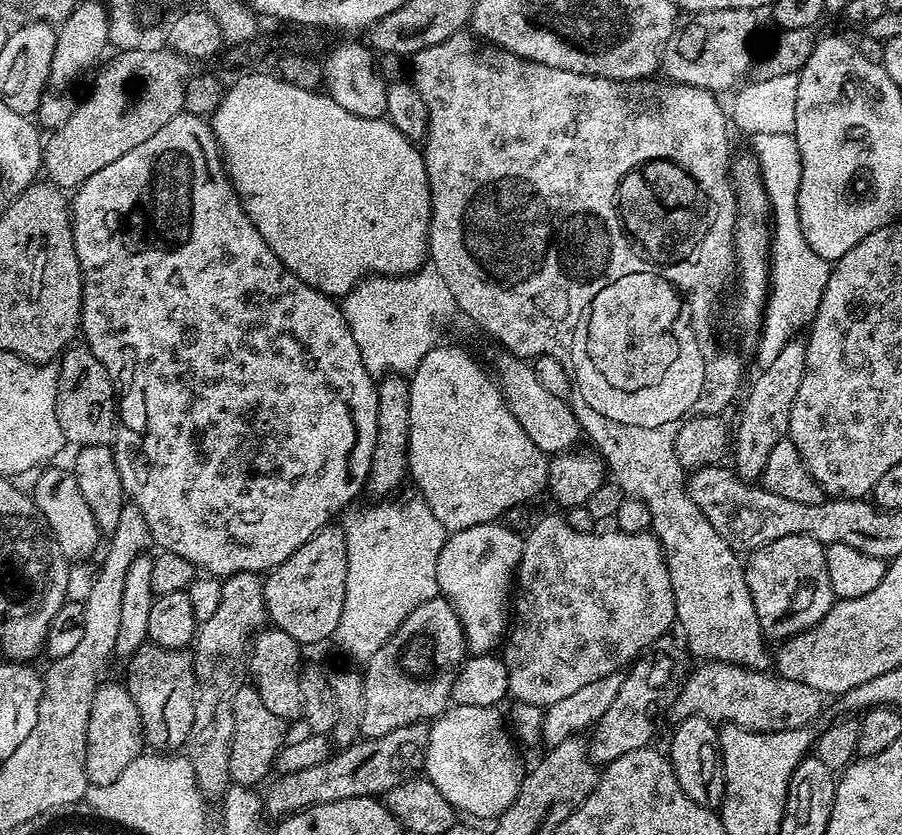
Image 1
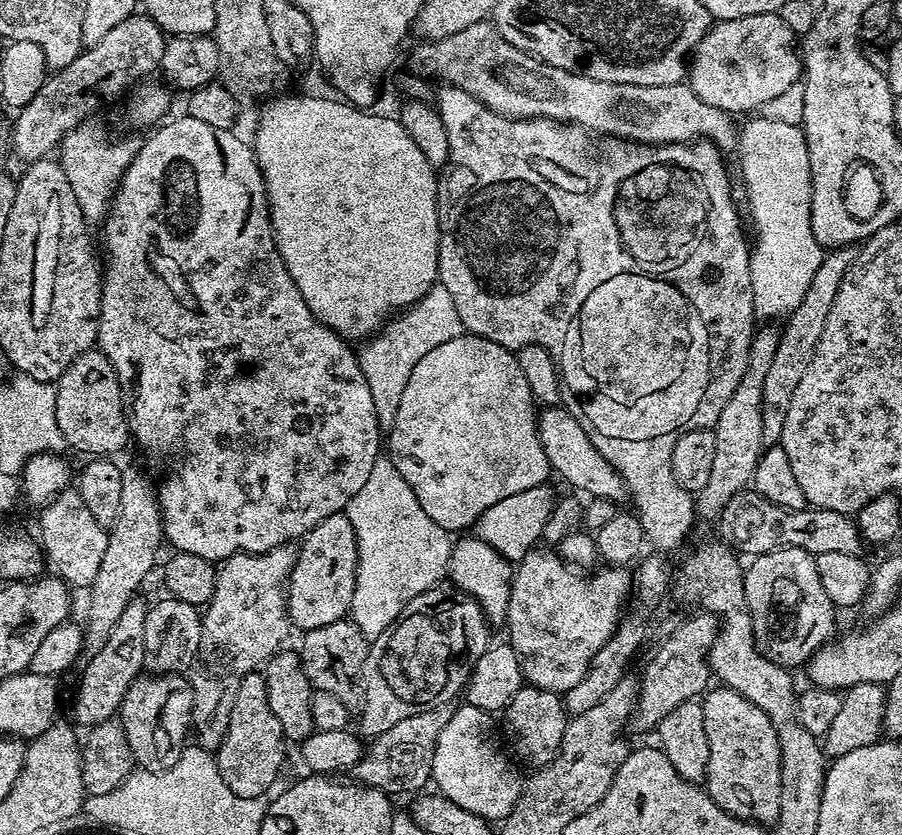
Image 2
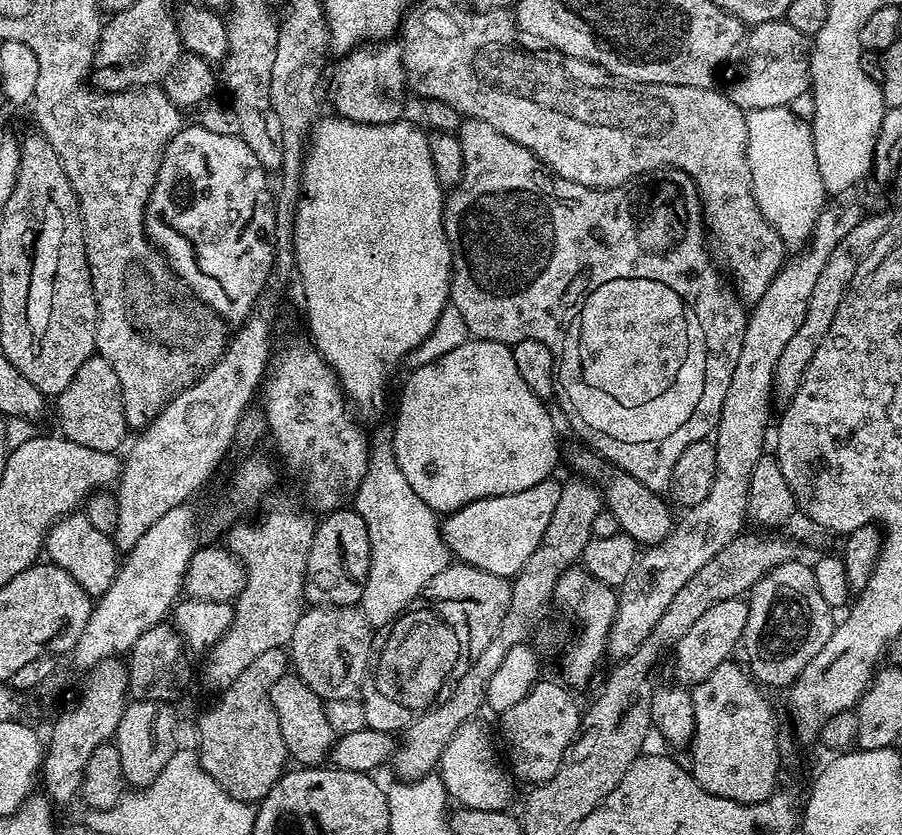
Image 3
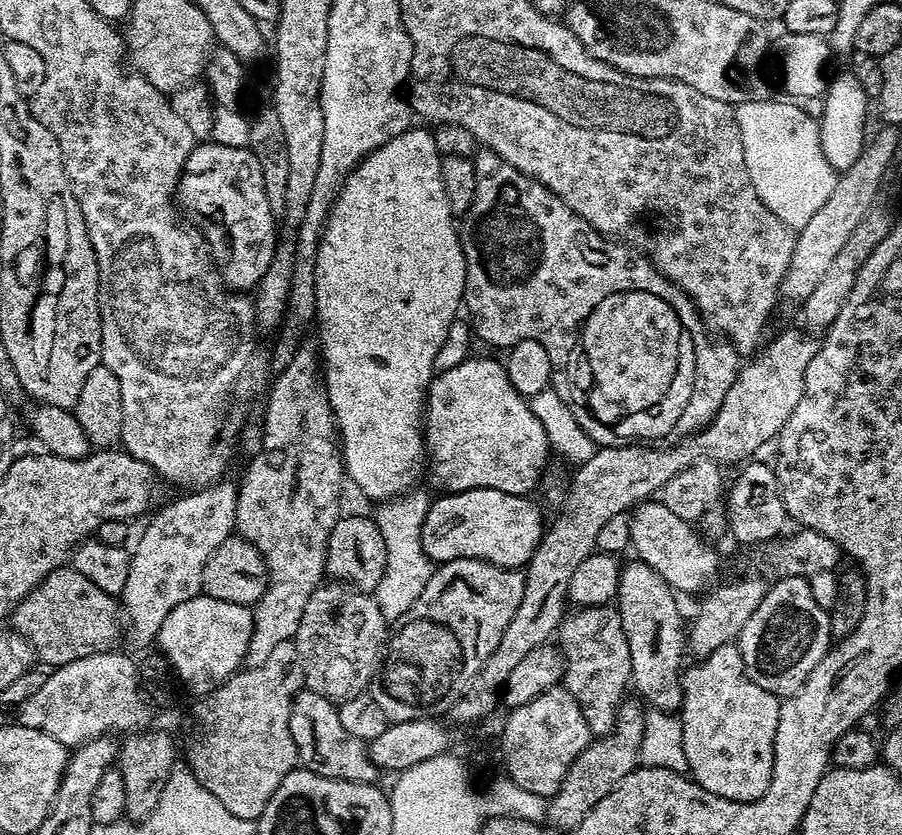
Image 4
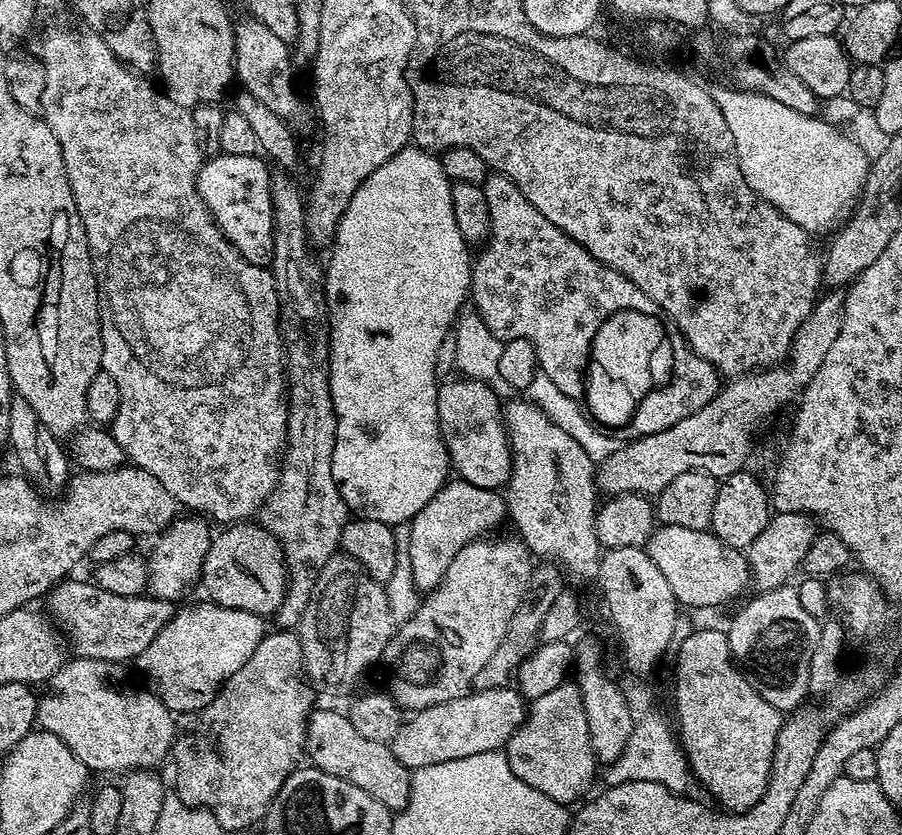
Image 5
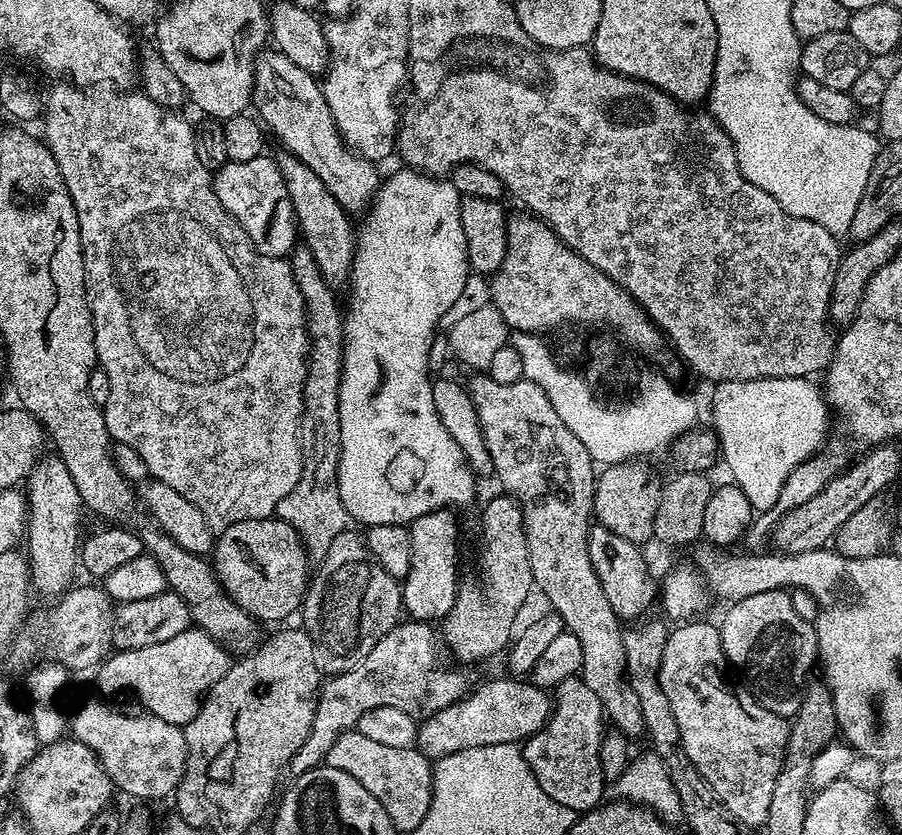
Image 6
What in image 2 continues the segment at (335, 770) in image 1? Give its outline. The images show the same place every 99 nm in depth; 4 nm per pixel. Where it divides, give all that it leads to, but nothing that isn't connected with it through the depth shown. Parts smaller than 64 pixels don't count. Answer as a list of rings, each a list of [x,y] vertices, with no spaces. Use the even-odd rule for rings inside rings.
[[[451,703],[435,704],[432,708],[410,718],[402,718],[402,722],[390,726],[390,730],[375,737],[365,747],[360,761],[350,769],[351,775],[356,775],[353,777],[366,787],[377,788],[389,794],[395,792],[416,794],[427,789],[432,780],[434,746],[438,746],[438,734],[442,734],[446,722],[450,722],[453,711]]]

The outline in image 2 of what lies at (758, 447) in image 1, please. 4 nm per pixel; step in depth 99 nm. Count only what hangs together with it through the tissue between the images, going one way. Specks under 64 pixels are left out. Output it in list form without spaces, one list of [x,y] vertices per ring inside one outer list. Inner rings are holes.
[[[852,246],[833,248],[825,255],[822,266],[814,273],[810,282],[810,290],[806,290],[806,298],[798,302],[793,312],[789,312],[783,321],[784,328],[780,332],[778,350],[774,353],[774,363],[766,373],[766,383],[762,386],[762,438],[765,445],[777,443],[782,434],[782,426],[786,423],[786,410],[790,410],[790,398],[794,398],[794,390],[798,386],[798,378],[806,374],[806,366],[810,366],[810,358],[818,346],[818,338],[822,338],[822,326],[826,326],[826,318],[830,314],[830,306],[834,306],[834,294],[838,294],[838,286],[846,270],[854,262],[857,249]]]

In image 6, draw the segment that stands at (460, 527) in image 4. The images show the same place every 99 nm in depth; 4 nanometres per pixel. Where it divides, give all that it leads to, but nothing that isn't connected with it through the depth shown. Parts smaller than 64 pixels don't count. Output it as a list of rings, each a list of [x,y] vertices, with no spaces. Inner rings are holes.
[[[451,509],[424,514],[408,526],[410,538],[410,570],[401,583],[401,607],[420,623],[441,621],[448,615],[459,591],[458,579],[450,574],[458,552],[458,524]]]

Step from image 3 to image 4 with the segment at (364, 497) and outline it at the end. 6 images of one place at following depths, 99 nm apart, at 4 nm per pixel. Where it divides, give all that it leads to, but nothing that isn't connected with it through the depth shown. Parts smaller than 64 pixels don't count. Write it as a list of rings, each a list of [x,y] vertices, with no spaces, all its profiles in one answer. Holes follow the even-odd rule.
[[[413,490],[396,496],[392,500],[383,501],[374,512],[378,530],[384,543],[384,573],[375,590],[376,605],[382,610],[385,621],[395,622],[418,602],[422,590],[426,590],[426,582],[430,582],[434,564],[428,559],[422,548],[422,524],[426,519],[430,496],[421,490]]]

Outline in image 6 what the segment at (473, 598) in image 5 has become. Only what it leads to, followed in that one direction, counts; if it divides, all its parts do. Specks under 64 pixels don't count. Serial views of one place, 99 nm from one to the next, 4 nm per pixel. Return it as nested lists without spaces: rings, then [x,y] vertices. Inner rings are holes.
[[[499,495],[485,506],[484,513],[480,516],[480,528],[484,531],[480,536],[480,557],[476,560],[477,566],[480,567],[480,580],[474,581],[473,584],[459,585],[453,608],[442,620],[443,643],[447,651],[449,648],[460,660],[484,660],[495,652],[503,653],[513,639],[512,623],[515,622],[516,615],[523,610],[528,595],[534,592],[530,570],[530,550],[526,550],[526,530],[520,504],[510,495]]]

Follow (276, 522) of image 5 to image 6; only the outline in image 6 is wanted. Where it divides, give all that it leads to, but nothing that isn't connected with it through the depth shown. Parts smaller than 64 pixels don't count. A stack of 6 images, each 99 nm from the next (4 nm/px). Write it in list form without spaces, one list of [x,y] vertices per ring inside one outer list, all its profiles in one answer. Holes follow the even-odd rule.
[[[297,246],[290,253],[290,263],[294,282],[298,282],[298,290],[302,290],[304,309],[306,310],[306,326],[308,327],[308,369],[304,383],[304,415],[300,417],[300,447],[304,449],[304,469],[290,494],[278,502],[275,515],[285,520],[302,538],[308,559],[319,562],[326,550],[330,550],[330,542],[338,534],[344,532],[350,524],[346,506],[342,506],[342,498],[338,494],[338,462],[340,461],[340,415],[338,414],[338,394],[342,378],[342,358],[344,357],[344,314],[342,304],[336,301],[337,293],[329,287],[326,278],[322,278],[322,270],[318,270],[318,262],[314,262],[314,254],[305,246]]]

